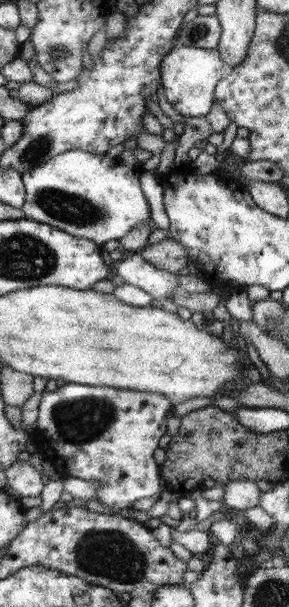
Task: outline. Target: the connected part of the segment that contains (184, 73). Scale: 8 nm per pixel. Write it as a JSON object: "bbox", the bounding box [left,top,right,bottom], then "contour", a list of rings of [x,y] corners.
{"bbox":[161,45,229,117],"contour":[[[177,45],[163,57],[161,73],[163,76],[163,89],[167,101],[171,103],[184,117],[206,116],[211,112],[215,99],[215,88],[221,81],[229,67],[223,62],[219,50],[203,49],[199,46]]]}

